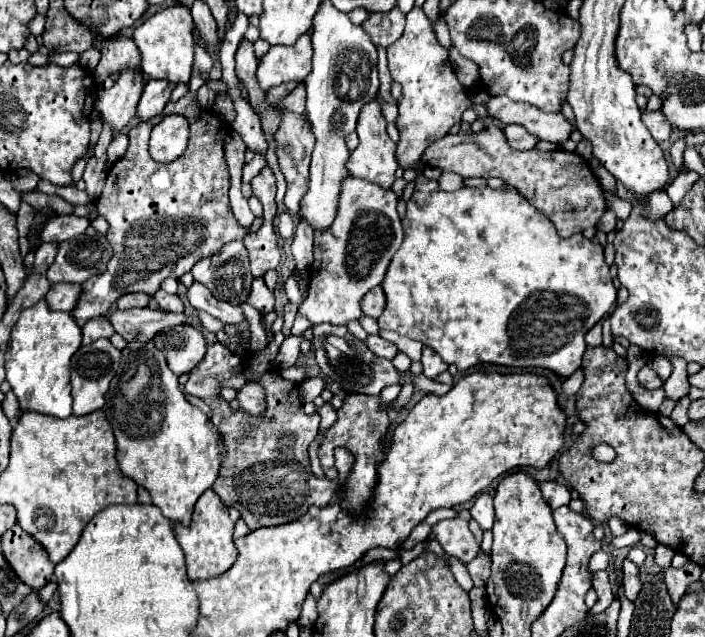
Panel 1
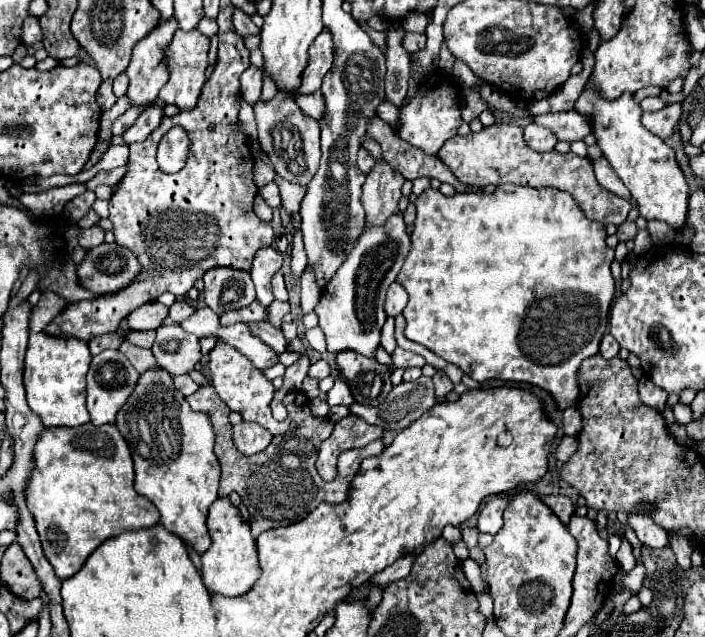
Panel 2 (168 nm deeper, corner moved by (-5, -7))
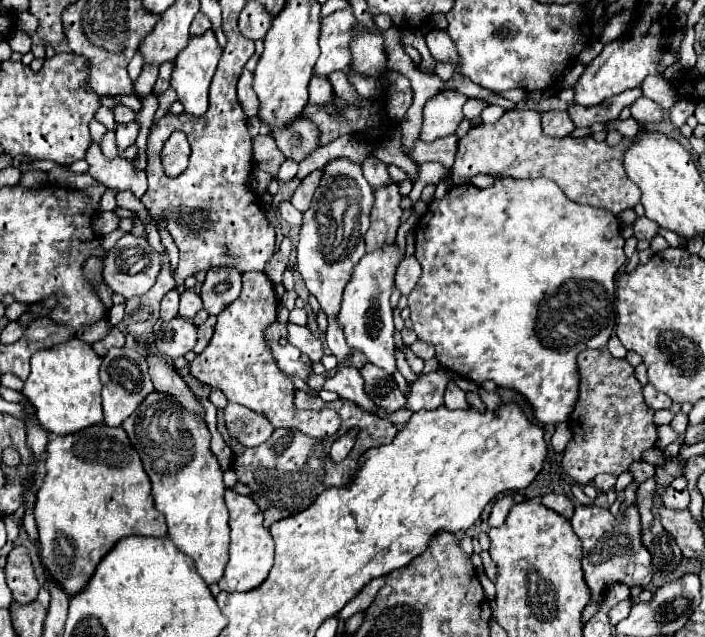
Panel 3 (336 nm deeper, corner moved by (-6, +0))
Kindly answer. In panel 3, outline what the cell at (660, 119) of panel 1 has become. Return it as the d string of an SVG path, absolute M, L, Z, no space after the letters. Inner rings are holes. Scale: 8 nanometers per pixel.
M641 96L637 102L631 104L631 116L633 116L637 122L651 124L651 122L661 122L661 120L663 120L663 110L661 110L661 106L655 104L653 100Z

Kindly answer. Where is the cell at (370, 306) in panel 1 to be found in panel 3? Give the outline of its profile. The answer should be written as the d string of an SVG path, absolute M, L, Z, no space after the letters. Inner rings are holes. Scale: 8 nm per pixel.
M413 254L405 256L395 274L395 284L401 290L401 294L409 294L415 288L419 276L421 276L421 264L417 262L417 258Z

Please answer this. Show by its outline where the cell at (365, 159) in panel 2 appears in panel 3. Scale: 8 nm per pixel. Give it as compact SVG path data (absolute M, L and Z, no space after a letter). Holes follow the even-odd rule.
M367 156L367 160L363 162L363 176L371 184L373 190L381 188L383 184L391 184L391 176L387 172L387 166L373 156Z

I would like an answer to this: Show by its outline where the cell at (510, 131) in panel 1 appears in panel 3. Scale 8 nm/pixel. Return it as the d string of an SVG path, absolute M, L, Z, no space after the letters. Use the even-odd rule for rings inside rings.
M549 110L543 114L543 132L547 136L567 136L573 130L575 130L575 124L567 112Z

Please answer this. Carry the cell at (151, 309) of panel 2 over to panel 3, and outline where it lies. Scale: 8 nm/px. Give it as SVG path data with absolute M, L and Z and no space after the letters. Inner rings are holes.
M171 290L161 302L161 320L173 320L179 310L179 292Z

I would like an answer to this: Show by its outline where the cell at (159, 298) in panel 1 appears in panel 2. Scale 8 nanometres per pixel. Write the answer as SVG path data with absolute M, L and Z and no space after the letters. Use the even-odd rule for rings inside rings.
M176 301L176 303L170 307L170 319L172 319L174 323L184 321L184 319L190 317L192 313L194 313L194 307L192 307L190 303L186 303L186 301Z

